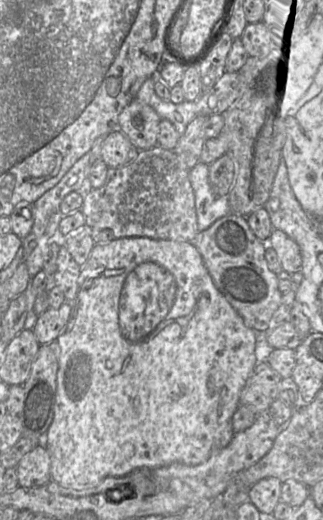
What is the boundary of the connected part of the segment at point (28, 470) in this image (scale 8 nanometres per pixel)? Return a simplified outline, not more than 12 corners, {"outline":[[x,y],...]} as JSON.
{"outline":[[40,444],[16,467],[20,487],[51,481],[51,459]]}

